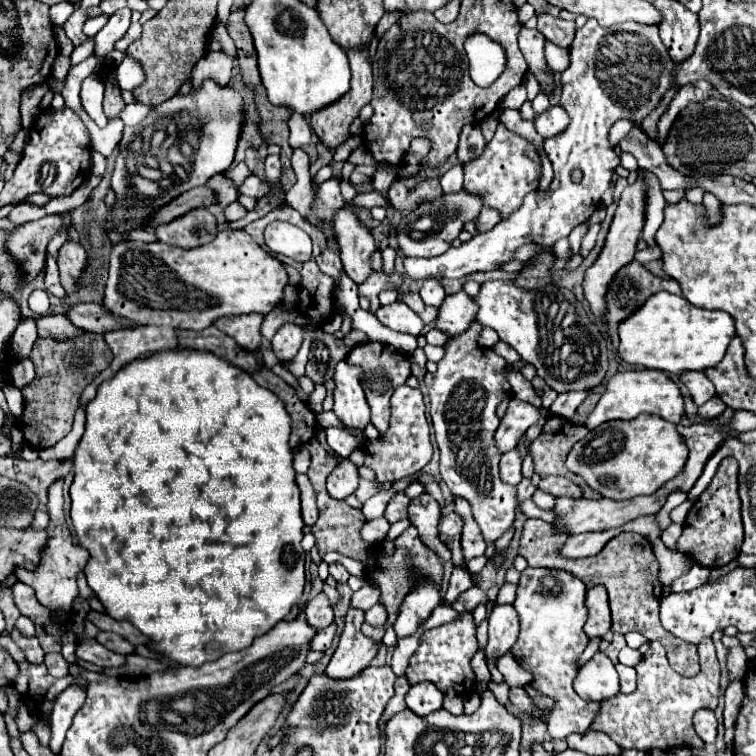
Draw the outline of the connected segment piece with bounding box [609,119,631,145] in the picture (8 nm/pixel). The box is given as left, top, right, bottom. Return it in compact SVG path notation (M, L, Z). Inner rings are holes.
M623 119L623 121L617 121L617 123L611 127L611 133L609 133L609 139L611 139L611 143L613 143L613 145L617 145L617 139L625 137L625 135L629 133L629 129L631 129L631 121L627 121L627 119Z

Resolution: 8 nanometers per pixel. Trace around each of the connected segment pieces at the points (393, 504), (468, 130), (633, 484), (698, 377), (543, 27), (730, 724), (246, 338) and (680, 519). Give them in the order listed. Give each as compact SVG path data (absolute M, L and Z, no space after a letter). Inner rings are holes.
M397 493L385 509L385 519L389 523L395 523L399 519L407 519L407 507L409 507L409 497L405 497L405 493Z
M469 125L463 127L461 137L459 137L459 149L457 149L457 159L459 163L469 163L473 161L477 155L481 155L481 151L485 149L485 139L481 133L479 125Z
M645 413L631 421L609 421L589 431L585 441L575 445L569 453L567 467L569 471L581 475L599 495L609 499L631 499L637 495L651 495L663 487L669 479L673 479L673 475L677 475L677 471L681 471L687 455L689 449L675 425L657 415ZM595 439L605 439L605 447L595 445ZM605 449L609 449L607 461L601 457Z
M691 371L689 375L681 375L681 381L691 391L691 397L693 397L695 405L703 405L705 401L709 401L717 395L713 383L701 371Z
M539 15L539 25L537 29L557 47L563 49L571 49L573 37L575 37L575 23L573 21L563 21L559 17L551 17L551 15Z
M743 679L731 683L725 691L725 711L723 711L723 727L725 727L725 743L727 749L733 749L733 731L735 731L735 717L741 709L743 701Z
M233 315L219 319L215 323L217 329L233 337L243 349L255 351L261 347L261 323L265 315Z
M684 501L682 504L675 507L675 509L673 509L670 513L672 522L684 525L690 509L691 503L689 503L689 501Z

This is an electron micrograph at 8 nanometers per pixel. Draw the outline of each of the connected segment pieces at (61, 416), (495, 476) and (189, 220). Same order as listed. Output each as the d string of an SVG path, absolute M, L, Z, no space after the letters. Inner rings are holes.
M83 333L63 341L57 339L37 339L33 345L33 351L29 359L35 365L35 379L21 389L23 393L23 413L15 419L17 427L21 429L27 445L35 449L53 447L57 441L61 441L73 425L73 415L79 405L79 397L83 389L95 381L95 377L109 367L113 353L109 351L107 343L103 341L103 335L95 333Z
M473 323L465 335L453 337L445 345L445 357L437 363L437 371L425 375L425 385L431 399L429 411L435 439L441 451L441 477L453 495L469 501L485 541L493 543L513 523L517 507L517 487L503 483L499 477L501 451L493 439L499 427L497 405L511 393L505 379L511 365L491 349L481 349L477 345L479 333L481 325Z
M209 209L191 211L189 215L183 215L173 223L155 227L155 235L161 243L181 249L193 249L207 245L217 237L217 219Z

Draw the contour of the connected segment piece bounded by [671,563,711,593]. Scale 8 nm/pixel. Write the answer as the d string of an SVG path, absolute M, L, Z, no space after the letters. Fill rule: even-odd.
M695 563L695 565L691 567L691 571L683 573L681 577L677 577L677 579L673 581L671 589L673 589L673 593L683 593L697 589L697 587L701 587L701 585L705 585L705 583L709 581L709 575L711 575L711 569L705 569L703 565Z

